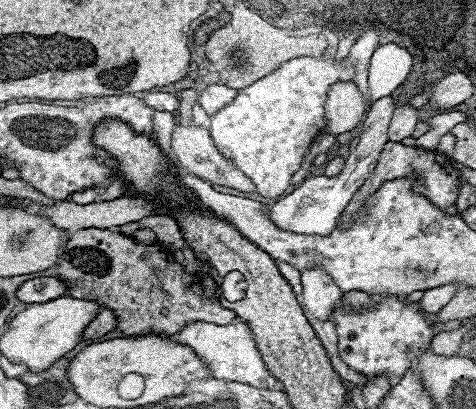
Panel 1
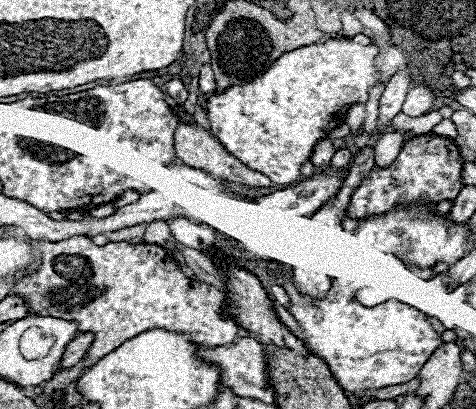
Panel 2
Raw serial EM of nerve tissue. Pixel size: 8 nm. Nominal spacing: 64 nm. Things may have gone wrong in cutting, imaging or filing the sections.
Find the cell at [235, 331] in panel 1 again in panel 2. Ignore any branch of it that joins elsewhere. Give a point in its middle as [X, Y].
[243, 365]

